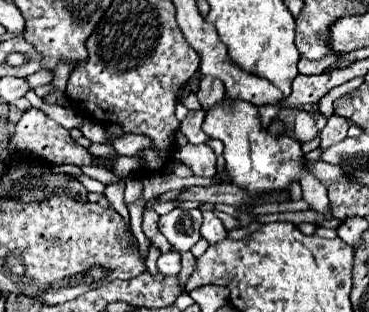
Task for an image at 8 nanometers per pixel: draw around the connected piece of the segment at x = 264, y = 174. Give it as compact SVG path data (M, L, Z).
M234 99L230 103L216 103L212 105L202 123L202 131L210 135L212 139L220 139L224 143L224 159L226 159L226 171L232 183L246 189L250 195L256 195L260 191L272 193L272 191L286 191L292 179L300 179L304 173L312 173L320 177L322 181L340 181L348 179L340 167L328 167L328 163L318 161L302 161L302 149L300 143L290 135L270 135L268 129L260 125L258 109L252 103Z

